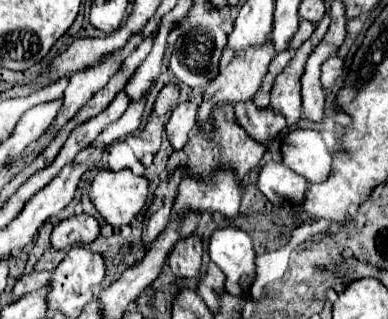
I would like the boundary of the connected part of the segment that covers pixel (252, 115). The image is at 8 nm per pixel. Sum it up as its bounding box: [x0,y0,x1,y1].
[235,100,285,144]

